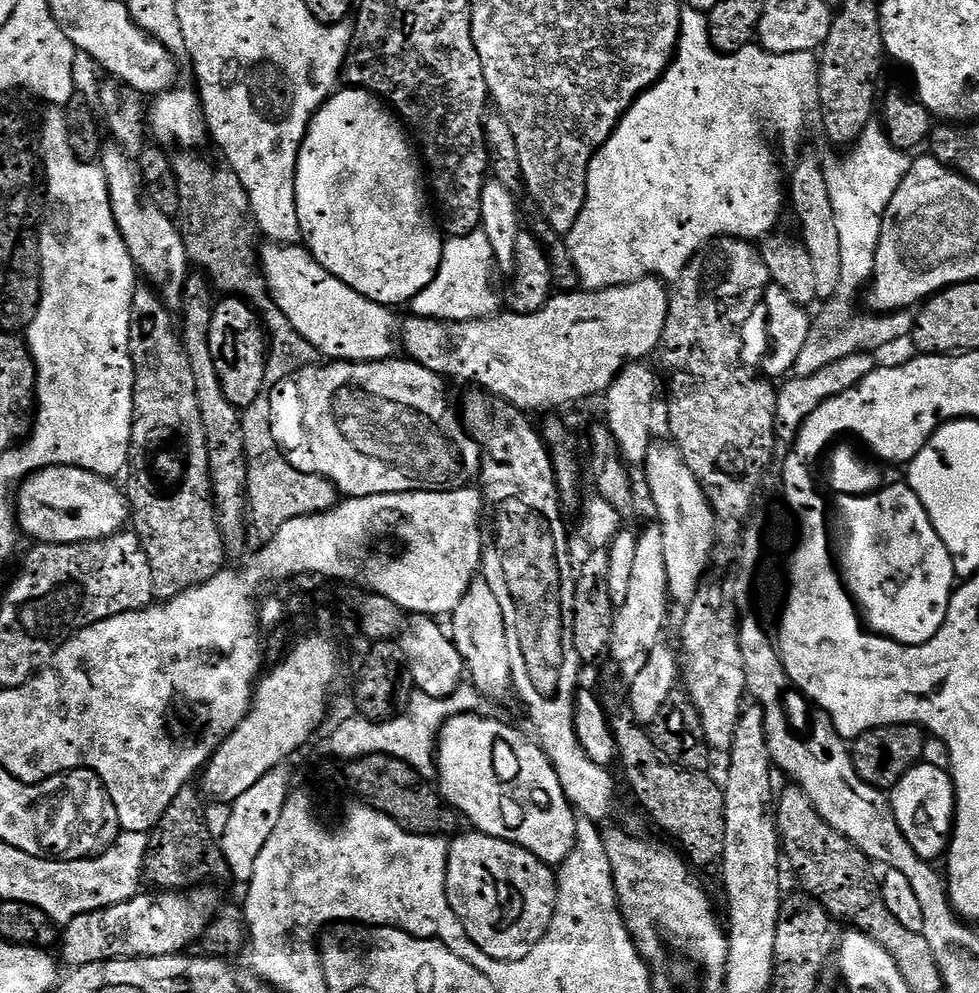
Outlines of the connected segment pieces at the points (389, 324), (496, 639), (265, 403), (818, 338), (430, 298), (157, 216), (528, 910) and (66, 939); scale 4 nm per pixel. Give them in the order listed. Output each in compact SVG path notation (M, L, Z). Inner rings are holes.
M265 243L259 249L258 263L262 269L264 281L267 284L268 292L278 310L286 314L290 326L310 346L316 348L321 357L327 358L332 362L351 362L353 364L369 364L375 360L391 360L398 352L398 320L391 307L383 304L375 304L373 300L367 300L362 294L358 294L346 282L334 278L320 263L315 260L312 253L304 246L289 246L286 244Z
M482 578L473 580L450 613L450 635L458 654L464 660L470 683L487 698L504 696L512 688L510 650L506 646L506 622L502 622L502 606L494 598L494 590Z
M267 391L260 392L248 408L243 409L240 429L244 439L244 453L248 456L248 486L246 489L246 508L250 513L250 532L267 542L294 518L316 516L336 507L338 493L335 486L326 478L298 471L285 460L272 438L270 423L270 396Z
M876 122L869 124L868 127L865 128L859 140L851 145L849 152L852 153L850 153L844 161L832 160L824 164L826 186L830 190L830 202L836 215L836 225L840 231L840 246L846 253L846 259L843 261L840 270L840 281L836 287L836 295L827 301L826 304L829 312L824 312L820 317L818 315L815 317L812 329L808 335L808 344L802 346L802 354L798 354L798 362L794 369L796 376L818 374L818 370L822 370L842 358L850 358L852 354L858 354L859 352L879 353L879 348L884 348L887 344L894 343L895 340L906 340L908 337L911 337L915 324L915 313L910 310L887 314L856 316L856 308L852 305L856 300L856 291L858 291L860 287L863 289L865 285L871 281L874 262L876 261L876 251L878 250L878 242L882 234L884 215L890 206L890 198L894 198L898 186L906 178L910 167L909 153L894 147L888 140L888 135L885 134L883 127Z
M483 230L445 239L442 262L430 286L426 286L426 290L422 290L411 300L411 315L446 320L454 324L467 320L486 320L489 316L497 315L502 308L502 296L496 293L491 278L484 276L484 272L491 268L494 268L492 247L490 238L486 238Z
M115 146L101 148L98 163L106 178L114 222L128 247L130 258L136 264L137 273L149 280L145 281L155 289L169 309L179 309L184 298L184 283L190 275L190 261L177 221L146 199L133 161L122 149Z
M468 830L465 836L458 837L456 841L453 839L449 843L448 865L446 866L446 878L444 879L444 897L460 920L460 925L466 930L470 942L474 942L474 946L478 946L478 950L490 954L490 958L495 960L521 960L526 958L526 954L530 954L530 950L534 950L534 946L538 946L538 942L546 934L546 930L552 921L552 915L556 909L556 872L549 865L543 864L530 850L526 850L522 846L488 836L485 832Z
M197 886L187 890L160 890L156 896L138 894L121 904L109 908L99 908L93 912L74 918L63 925L62 935L58 941L58 956L72 968L81 968L103 960L125 960L139 956L174 956L183 953L192 943L199 941L208 931L208 925L217 915L216 892L212 886Z

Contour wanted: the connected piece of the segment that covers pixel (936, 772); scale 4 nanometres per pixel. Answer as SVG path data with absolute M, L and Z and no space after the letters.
M921 762L896 783L896 787L891 789L890 797L898 826L907 842L913 846L914 852L929 862L936 862L939 856L941 859L947 853L948 842L952 839L952 822L956 819L956 787L952 784L951 775L943 768Z

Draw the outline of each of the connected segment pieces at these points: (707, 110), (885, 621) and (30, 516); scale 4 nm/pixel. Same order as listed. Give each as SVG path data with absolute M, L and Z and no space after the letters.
M685 7L680 13L680 42L672 62L661 76L658 83L647 88L629 106L619 126L610 134L610 138L594 154L588 167L586 178L586 202L582 206L582 214L578 214L578 222L566 233L568 253L576 273L580 275L580 283L585 289L613 288L629 284L635 280L655 278L661 282L679 281L680 275L692 261L693 256L701 248L711 244L722 236L734 236L752 242L760 242L773 231L776 219L780 216L780 168L772 164L772 148L764 141L764 131L768 124L776 123L784 140L792 144L800 136L804 128L804 115L815 109L820 102L820 62L816 52L795 52L794 54L772 55L764 51L759 43L753 42L736 53L717 52L711 44L708 33L708 17L699 8Z
M907 487L889 488L871 495L847 496L840 500L844 520L848 523L848 545L844 548L842 580L856 601L863 623L877 636L896 640L899 644L928 644L930 638L944 628L948 607L956 587L952 555L938 538L938 530L928 520L916 493Z
M55 464L53 468L40 468L26 477L14 496L16 522L21 533L24 532L32 542L42 544L89 544L92 540L104 540L114 536L129 523L130 505L127 495L115 488L113 481L99 476L85 468Z

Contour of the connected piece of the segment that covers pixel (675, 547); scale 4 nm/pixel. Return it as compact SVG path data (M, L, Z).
M657 439L648 447L642 471L648 492L652 495L652 504L660 515L659 527L664 530L668 594L675 603L677 600L680 606L686 606L695 598L697 588L705 579L704 571L712 560L718 517L675 443L665 440Z

